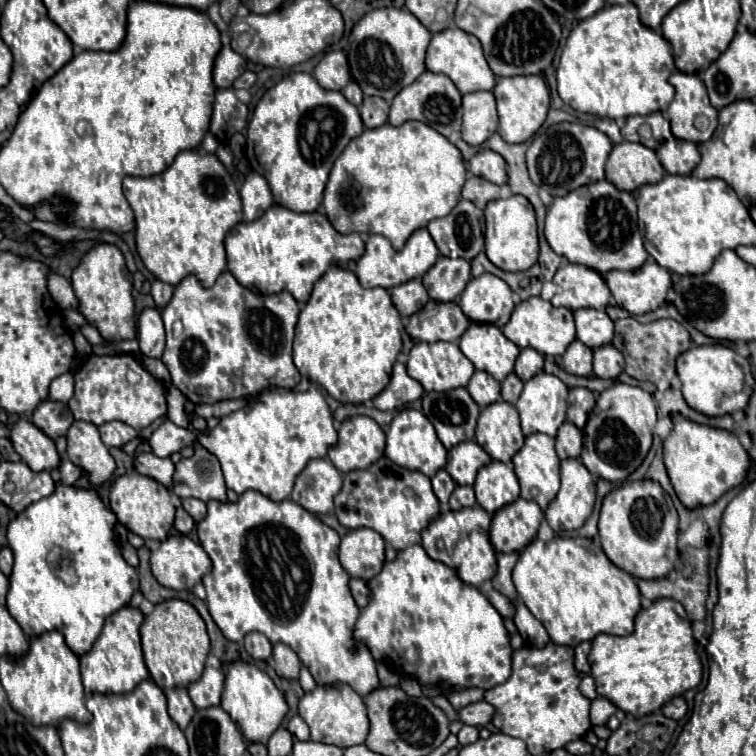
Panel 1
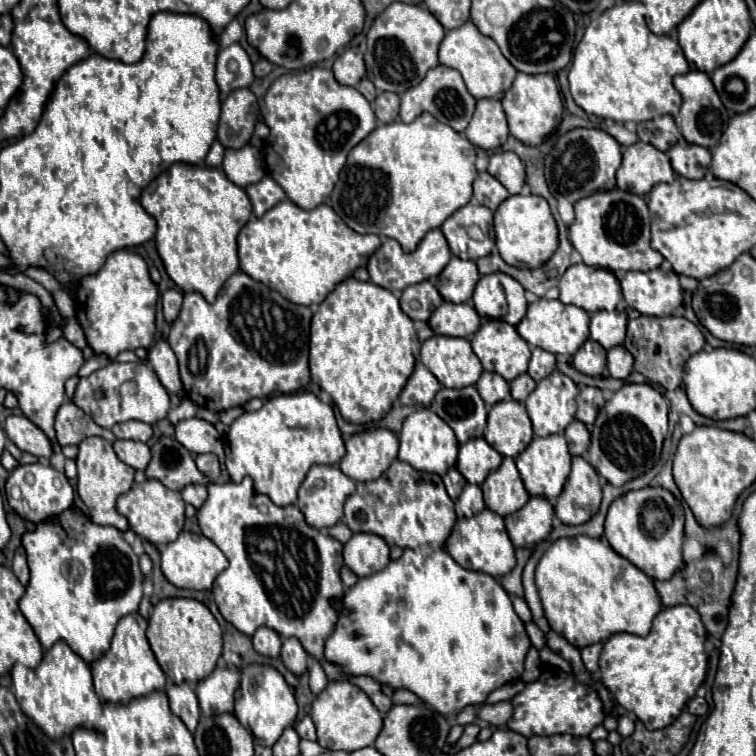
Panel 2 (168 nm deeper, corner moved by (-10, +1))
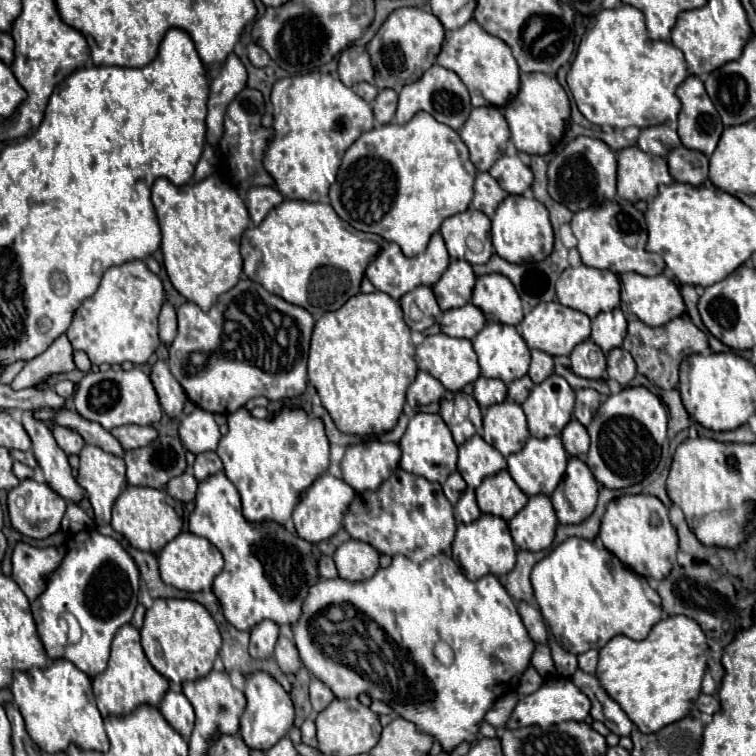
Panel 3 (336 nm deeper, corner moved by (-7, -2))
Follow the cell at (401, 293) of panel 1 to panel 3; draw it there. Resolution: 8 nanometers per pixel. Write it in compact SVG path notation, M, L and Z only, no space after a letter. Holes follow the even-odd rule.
M417 286L415 290L407 292L401 300L399 300L401 308L403 308L403 314L405 314L405 322L411 330L417 330L417 332L423 332L427 330L429 326L433 326L437 320L439 320L439 306L437 306L437 300L435 300L435 294L429 286ZM411 304L415 304L421 312L423 312L423 318L421 320L411 320L409 312L411 312Z

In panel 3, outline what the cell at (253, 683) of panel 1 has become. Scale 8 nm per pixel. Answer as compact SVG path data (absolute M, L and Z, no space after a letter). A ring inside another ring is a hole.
M253 672L245 680L247 680L245 684L247 706L241 716L241 738L249 748L267 752L291 730L293 718L295 718L293 704L291 704L289 694L283 690L283 686L267 672Z

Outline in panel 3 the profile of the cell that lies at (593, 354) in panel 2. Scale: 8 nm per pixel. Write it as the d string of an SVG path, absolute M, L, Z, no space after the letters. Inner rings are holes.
M585 340L573 350L571 362L571 370L581 378L605 376L605 354L593 340Z

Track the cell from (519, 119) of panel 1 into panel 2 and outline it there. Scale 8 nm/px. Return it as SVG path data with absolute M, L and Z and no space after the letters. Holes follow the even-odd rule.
M518 73L512 87L502 97L502 107L508 117L510 135L522 141L524 145L540 145L556 131L562 117L562 99L554 75Z

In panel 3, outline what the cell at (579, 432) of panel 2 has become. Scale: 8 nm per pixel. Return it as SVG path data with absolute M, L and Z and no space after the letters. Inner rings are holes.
M575 418L563 428L561 440L563 440L563 446L565 446L569 456L583 458L589 450L589 434L587 434L585 426L579 424Z

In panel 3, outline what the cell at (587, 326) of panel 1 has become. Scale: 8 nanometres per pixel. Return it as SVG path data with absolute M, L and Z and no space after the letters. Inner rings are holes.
M615 308L611 312L601 312L593 320L591 340L603 348L603 352L611 352L611 348L619 348L623 344L623 338L627 334L627 320L621 312L621 308Z

